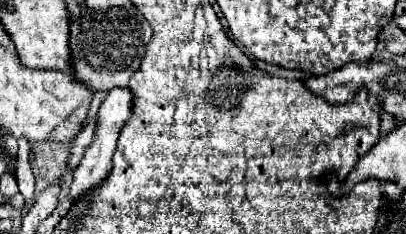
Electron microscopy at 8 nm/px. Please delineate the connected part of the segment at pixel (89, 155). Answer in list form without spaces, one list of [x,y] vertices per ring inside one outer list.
[[[128,87],[112,89],[108,93],[106,101],[100,105],[98,123],[96,123],[96,131],[94,131],[94,141],[86,149],[86,153],[84,153],[82,161],[78,163],[78,167],[74,169],[74,181],[72,181],[72,187],[70,187],[72,199],[78,199],[82,193],[86,193],[94,185],[102,183],[104,177],[108,177],[108,173],[112,169],[112,155],[114,155],[114,149],[116,149],[120,129],[124,127],[124,121],[128,121],[130,115],[132,115],[132,89],[128,89]]]

